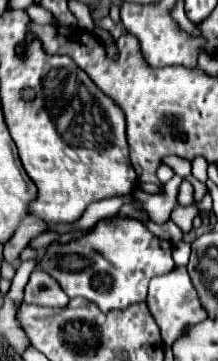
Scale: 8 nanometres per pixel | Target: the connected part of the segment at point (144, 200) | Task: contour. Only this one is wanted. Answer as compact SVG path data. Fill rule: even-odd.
M174 175L170 181L165 183L163 195L136 190L134 198L142 203L143 209L152 221L156 223L166 222L170 219L172 210L178 204L177 194L182 180L178 175Z

